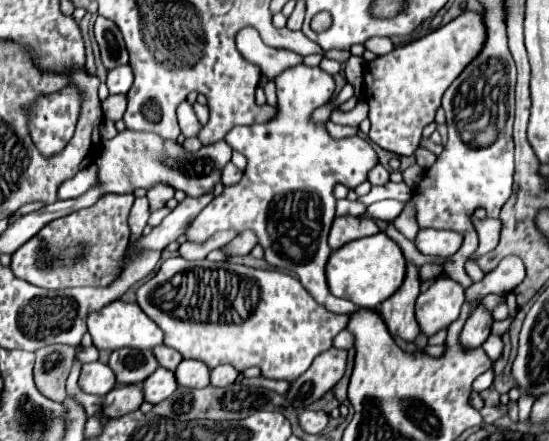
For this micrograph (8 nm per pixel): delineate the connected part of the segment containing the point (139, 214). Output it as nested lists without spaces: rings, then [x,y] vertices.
[[[146,196],[136,198],[136,202],[134,202],[134,206],[132,206],[132,212],[130,212],[130,218],[128,218],[130,232],[132,232],[130,242],[134,242],[134,240],[142,234],[144,226],[148,224],[148,216],[150,216],[150,210],[148,210],[148,198],[146,198]]]

